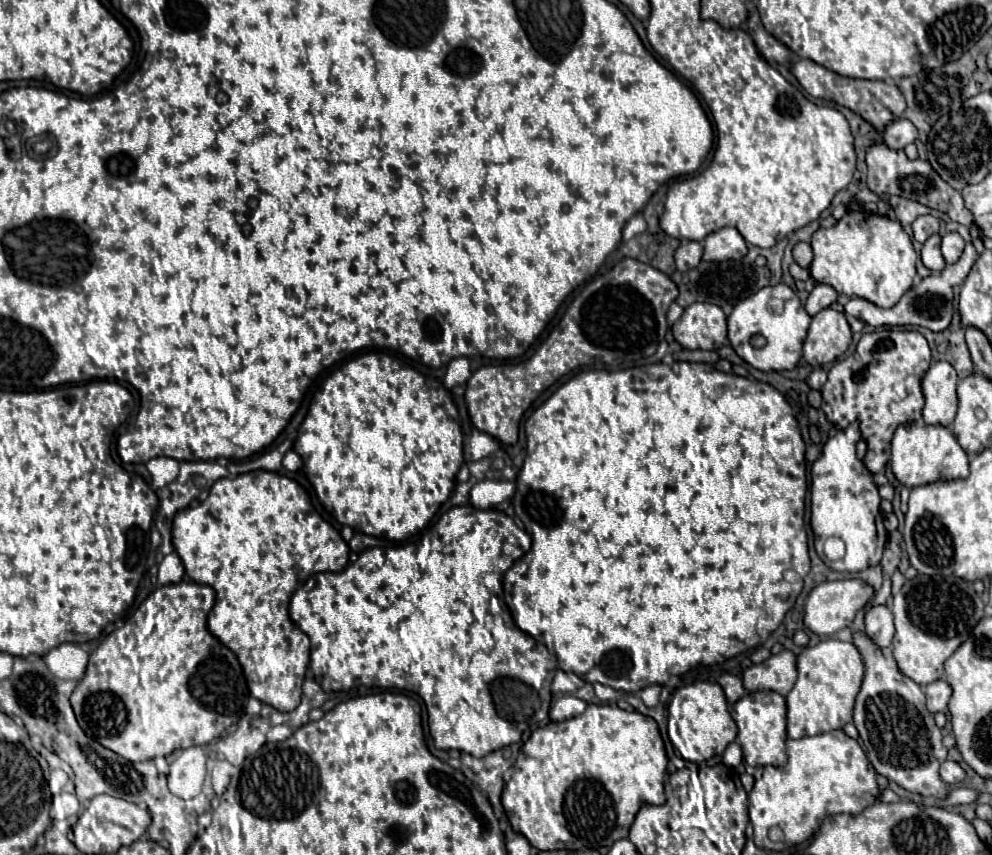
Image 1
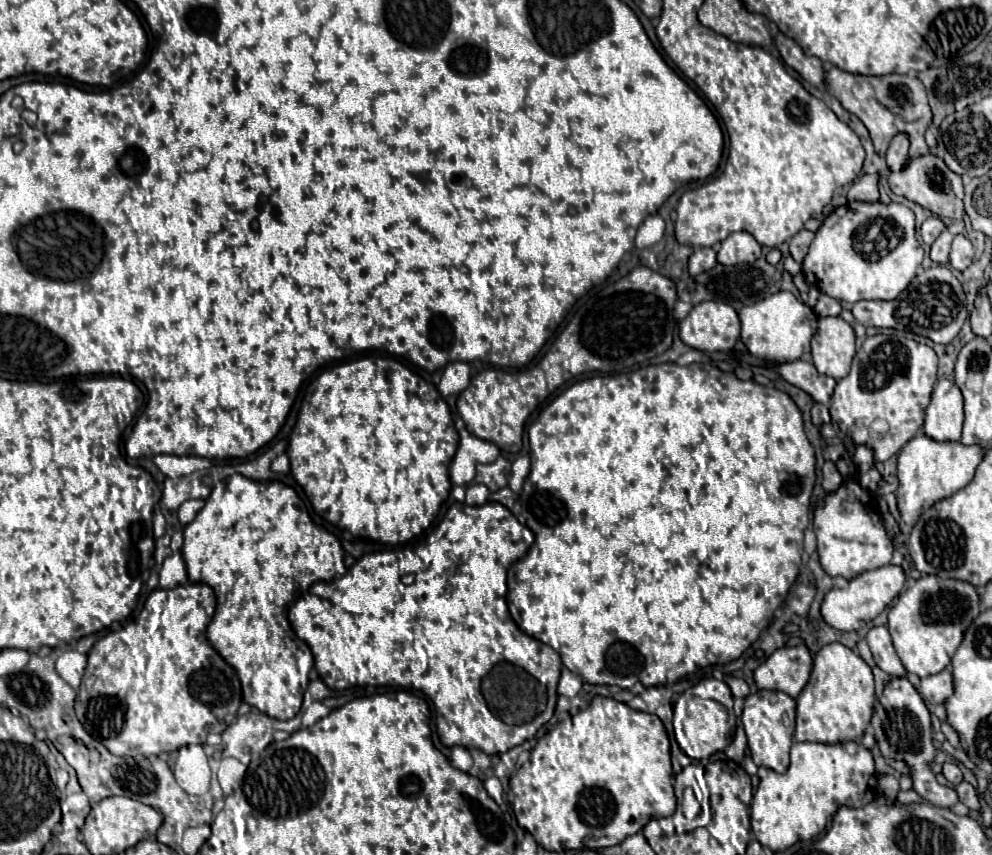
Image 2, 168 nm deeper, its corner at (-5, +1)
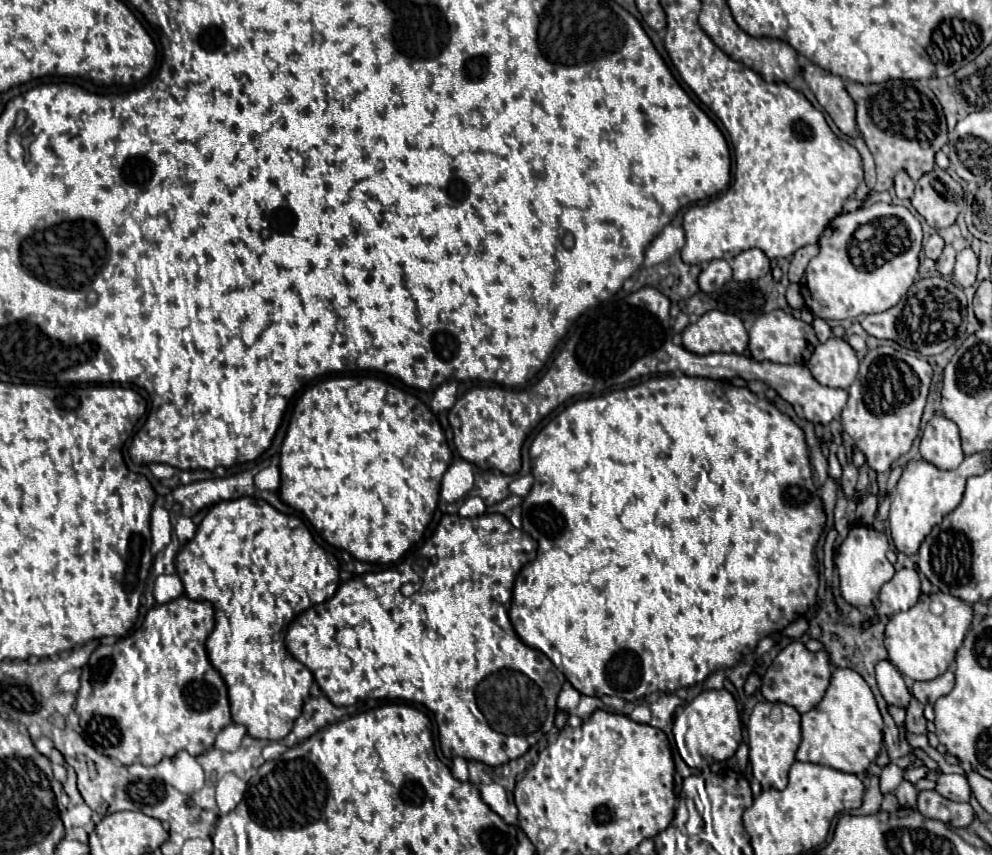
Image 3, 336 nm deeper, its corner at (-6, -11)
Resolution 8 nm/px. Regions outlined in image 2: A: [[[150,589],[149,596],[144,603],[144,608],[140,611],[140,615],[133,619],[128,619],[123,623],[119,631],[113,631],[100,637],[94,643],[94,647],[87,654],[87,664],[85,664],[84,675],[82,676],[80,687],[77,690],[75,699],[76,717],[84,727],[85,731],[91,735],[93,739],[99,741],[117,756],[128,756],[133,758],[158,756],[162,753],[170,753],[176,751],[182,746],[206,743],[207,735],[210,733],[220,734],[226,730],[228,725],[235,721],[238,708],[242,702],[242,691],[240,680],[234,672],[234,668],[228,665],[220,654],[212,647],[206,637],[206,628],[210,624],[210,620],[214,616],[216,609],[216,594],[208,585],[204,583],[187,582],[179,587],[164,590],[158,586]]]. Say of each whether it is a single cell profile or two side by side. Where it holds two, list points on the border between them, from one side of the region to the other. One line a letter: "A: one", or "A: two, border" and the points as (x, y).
A: one

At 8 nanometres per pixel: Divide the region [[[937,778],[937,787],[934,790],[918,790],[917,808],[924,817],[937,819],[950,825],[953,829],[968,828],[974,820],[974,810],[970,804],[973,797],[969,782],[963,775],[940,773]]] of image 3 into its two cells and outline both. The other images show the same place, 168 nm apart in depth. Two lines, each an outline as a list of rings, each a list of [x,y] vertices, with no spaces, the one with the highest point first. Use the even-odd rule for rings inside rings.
[[[940,773],[937,778],[937,793],[946,797],[950,801],[956,802],[970,802],[973,797],[972,789],[969,782],[963,775]]]
[[[918,790],[917,808],[924,817],[937,819],[953,829],[968,828],[974,820],[970,802],[950,801],[937,790]]]

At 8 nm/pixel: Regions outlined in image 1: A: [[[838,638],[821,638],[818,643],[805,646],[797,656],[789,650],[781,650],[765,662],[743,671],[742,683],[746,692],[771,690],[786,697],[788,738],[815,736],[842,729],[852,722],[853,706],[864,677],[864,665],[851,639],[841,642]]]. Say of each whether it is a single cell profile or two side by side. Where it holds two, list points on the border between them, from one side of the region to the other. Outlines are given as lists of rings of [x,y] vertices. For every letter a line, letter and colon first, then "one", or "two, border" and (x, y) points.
A: two, border (796, 656), (795, 667), (797, 675), (786, 697)

